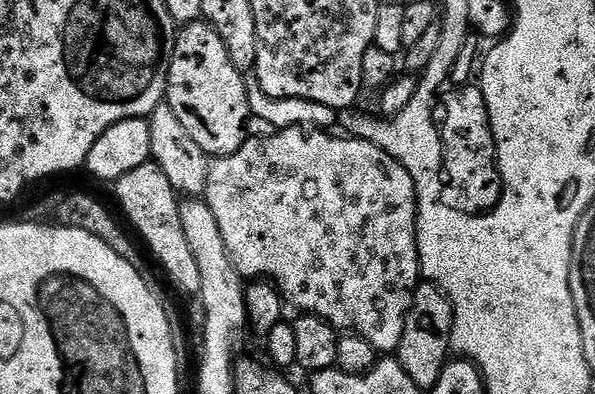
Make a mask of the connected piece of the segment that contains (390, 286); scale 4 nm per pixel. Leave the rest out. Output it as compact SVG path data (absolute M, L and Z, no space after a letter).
M280 128L272 137L252 137L244 141L236 153L230 153L227 157L216 157L208 164L205 200L217 218L221 227L221 239L225 239L229 259L240 277L270 281L282 293L288 306L296 305L303 313L317 315L334 329L356 333L361 335L361 339L369 339L376 354L391 355L398 350L401 335L405 335L405 319L411 310L415 289L421 283L419 248L415 238L415 184L406 167L393 159L393 155L381 151L381 147L371 141L364 141L362 137L334 137L333 133L322 128Z

